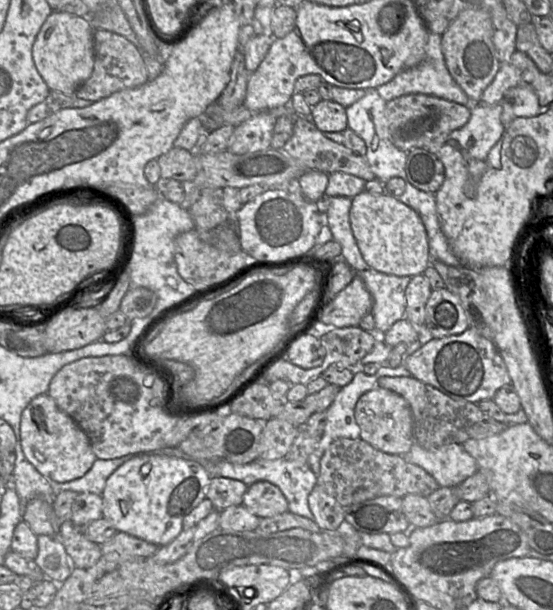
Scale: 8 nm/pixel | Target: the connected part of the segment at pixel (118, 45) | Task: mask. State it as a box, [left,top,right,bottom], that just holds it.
[76,30,148,102]

